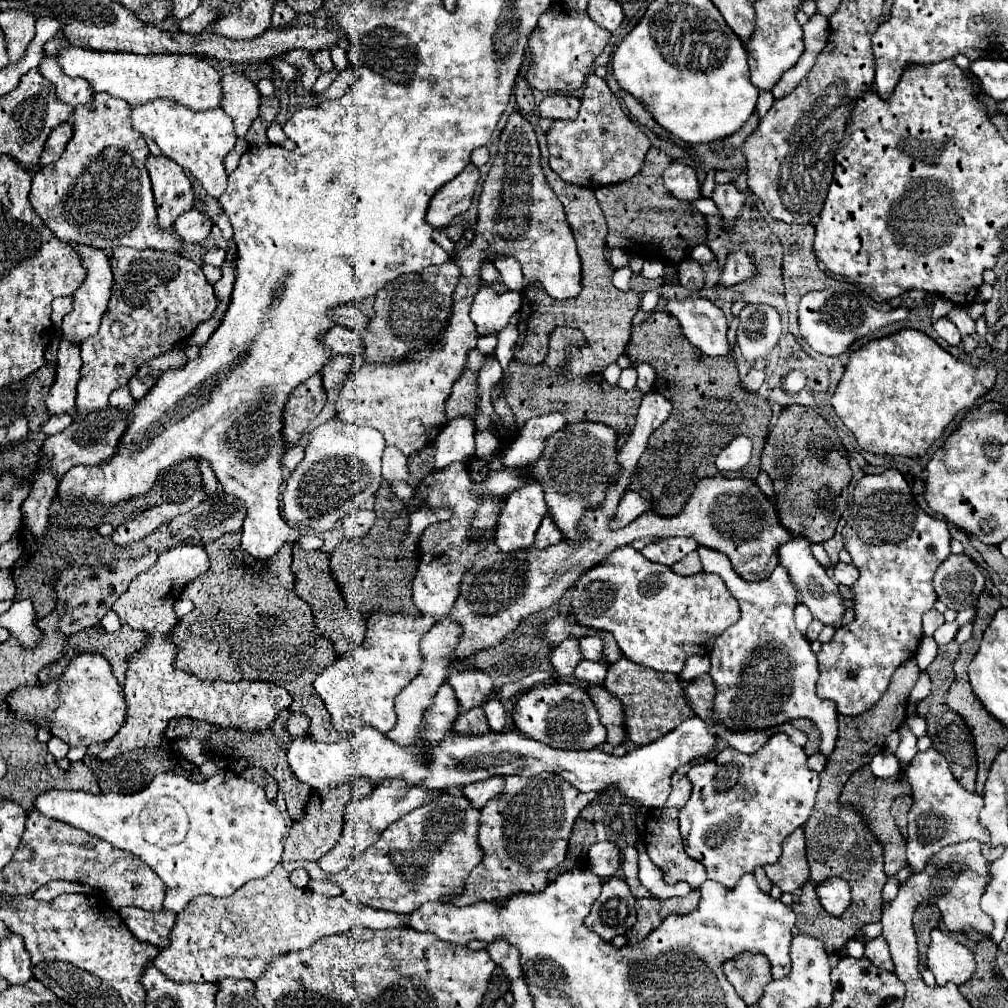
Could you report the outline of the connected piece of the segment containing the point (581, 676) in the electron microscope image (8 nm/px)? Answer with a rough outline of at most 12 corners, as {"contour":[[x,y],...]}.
{"contour":[[583,659],[578,664],[577,679],[603,684],[607,666]]}

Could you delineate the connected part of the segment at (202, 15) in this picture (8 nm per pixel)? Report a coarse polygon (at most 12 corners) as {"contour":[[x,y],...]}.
{"contour":[[199,6],[181,20],[181,32],[199,34],[215,14]]}

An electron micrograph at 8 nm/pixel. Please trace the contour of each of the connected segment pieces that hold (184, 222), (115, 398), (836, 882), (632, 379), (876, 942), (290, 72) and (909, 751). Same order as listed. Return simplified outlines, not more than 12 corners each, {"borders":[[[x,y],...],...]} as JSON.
{"borders":[[[199,210],[183,212],[175,230],[187,244],[201,244],[213,228]],[[129,388],[115,390],[109,398],[109,406],[131,410],[135,398]],[[829,877],[817,890],[822,907],[841,916],[851,904],[851,886]],[[633,366],[621,372],[617,386],[631,390],[637,384]],[[883,936],[865,944],[865,956],[881,970],[893,972]],[[275,60],[277,70],[285,80],[293,80],[297,76],[291,64],[285,60]],[[907,726],[899,728],[901,744],[895,756],[899,764],[909,764],[917,754],[917,738]]]}

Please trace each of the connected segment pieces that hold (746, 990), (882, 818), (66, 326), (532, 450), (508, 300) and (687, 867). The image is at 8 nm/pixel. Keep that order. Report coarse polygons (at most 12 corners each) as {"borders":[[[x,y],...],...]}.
{"borders":[[[741,954],[725,962],[725,976],[751,1006],[771,982],[763,954]],[[869,766],[843,788],[885,850],[885,874],[907,866],[905,840],[889,812],[911,794],[905,772],[875,778]],[[95,246],[73,250],[87,270],[63,320],[63,336],[83,342],[99,330],[113,276]],[[557,412],[529,420],[505,448],[503,464],[527,470],[547,438],[565,426]],[[481,286],[471,306],[479,336],[499,334],[519,308],[519,292]],[[675,774],[671,796],[649,810],[647,854],[667,884],[695,888],[703,864],[685,854],[679,810],[691,782]]]}

